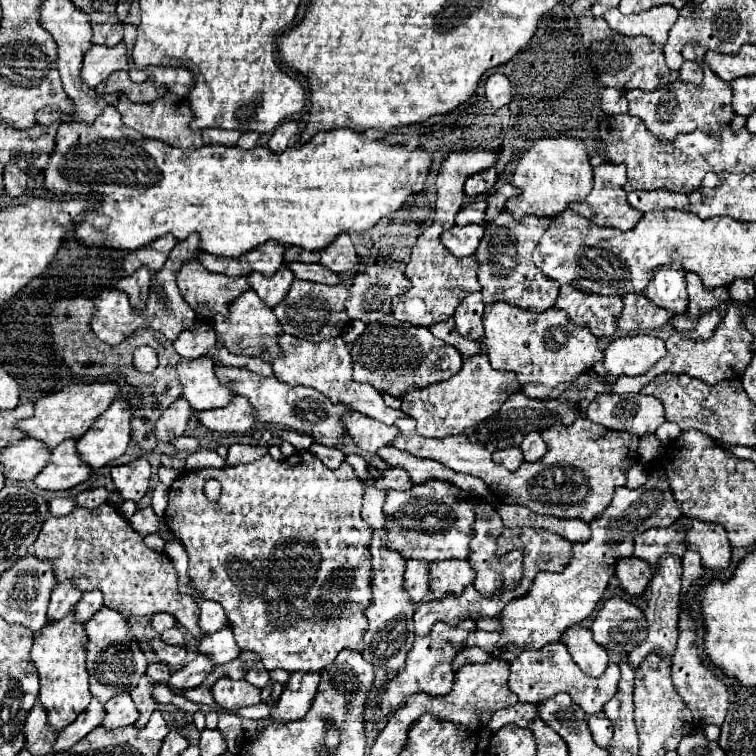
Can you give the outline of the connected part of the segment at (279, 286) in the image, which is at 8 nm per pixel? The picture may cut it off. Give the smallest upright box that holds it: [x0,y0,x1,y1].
[248,268,294,308]

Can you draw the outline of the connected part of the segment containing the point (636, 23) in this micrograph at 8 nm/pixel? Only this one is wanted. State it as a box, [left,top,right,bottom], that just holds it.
[604,4,678,46]

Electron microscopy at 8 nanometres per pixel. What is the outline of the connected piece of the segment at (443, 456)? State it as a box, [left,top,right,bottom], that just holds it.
[392,418,638,522]

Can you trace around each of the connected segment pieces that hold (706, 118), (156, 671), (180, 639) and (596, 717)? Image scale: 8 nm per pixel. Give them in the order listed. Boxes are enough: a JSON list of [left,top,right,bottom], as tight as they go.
[[626,70,734,142],[146,662,170,682],[160,628,186,646],[588,712,612,748]]

